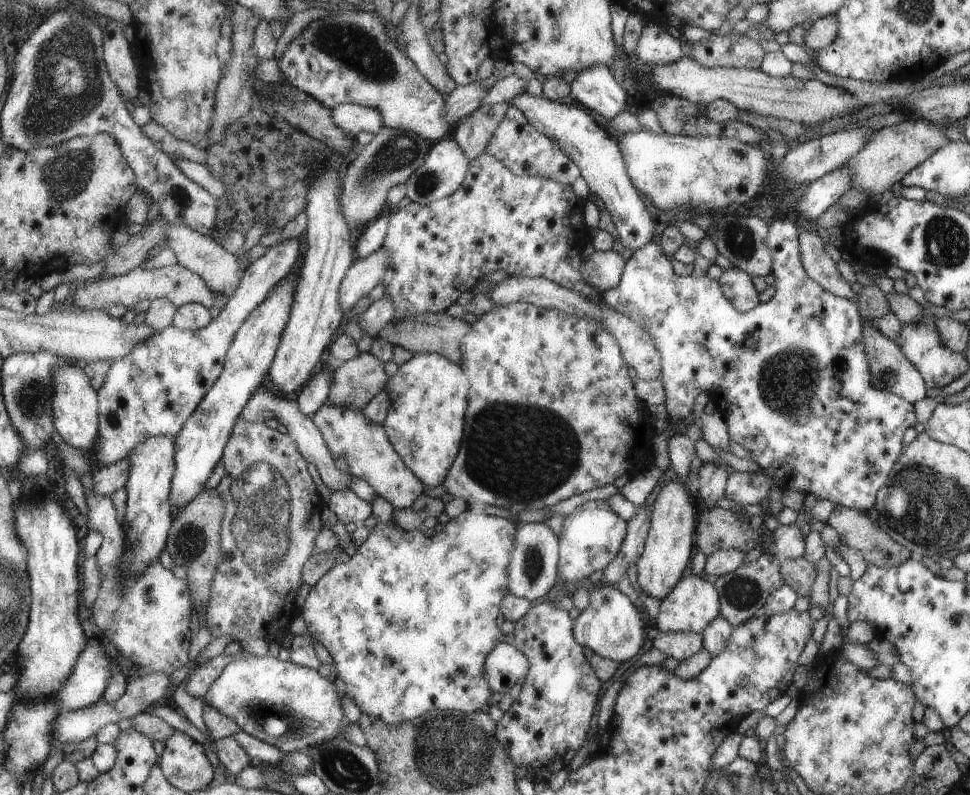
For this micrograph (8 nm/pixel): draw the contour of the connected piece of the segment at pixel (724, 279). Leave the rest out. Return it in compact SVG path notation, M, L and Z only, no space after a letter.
M730 267L723 270L720 278L717 280L723 287L727 299L732 302L732 306L740 313L748 312L753 309L760 300L759 293L752 281L749 273L738 267Z

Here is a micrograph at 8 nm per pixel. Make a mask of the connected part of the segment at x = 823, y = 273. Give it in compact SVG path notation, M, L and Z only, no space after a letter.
M795 221L798 223L799 251L802 254L804 270L830 294L857 302L856 294L852 292L850 284L840 276L834 260L824 250L824 242L816 234L816 230L808 230L803 227L801 221Z

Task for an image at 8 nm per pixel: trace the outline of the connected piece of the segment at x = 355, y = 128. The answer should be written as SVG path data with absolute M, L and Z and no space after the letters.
M352 103L336 105L331 110L334 122L348 135L356 138L360 132L376 134L383 127L383 116L378 109Z

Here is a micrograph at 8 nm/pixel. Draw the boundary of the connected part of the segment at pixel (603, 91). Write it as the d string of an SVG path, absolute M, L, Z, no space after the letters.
M595 64L582 69L571 82L571 94L582 106L610 119L626 108L626 92L618 86L608 65Z

